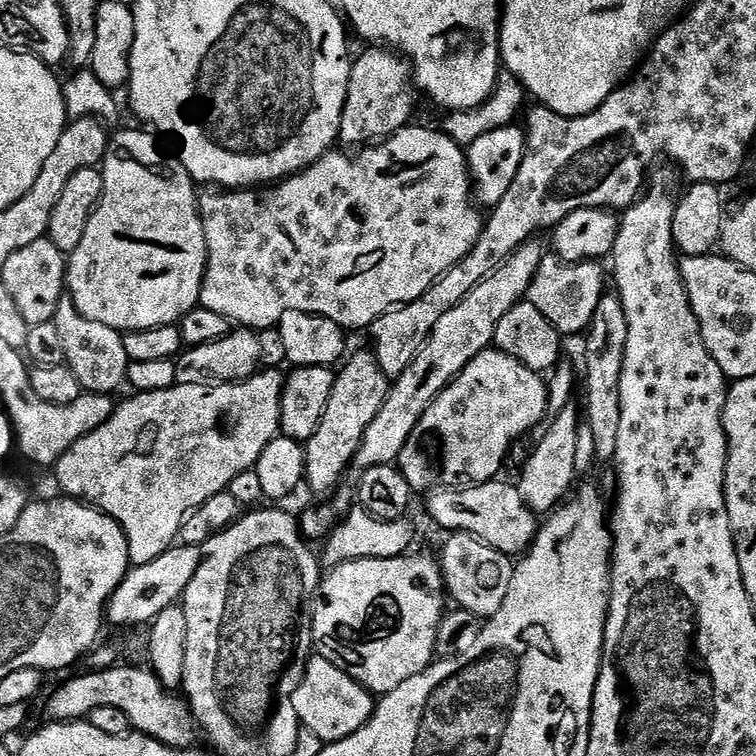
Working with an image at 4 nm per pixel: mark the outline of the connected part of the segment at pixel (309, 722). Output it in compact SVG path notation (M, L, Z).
M316 654L304 667L304 676L292 695L292 705L301 725L307 731L321 742L331 742L346 738L366 726L372 716L374 696L356 680L349 678L345 672L338 670L338 666Z

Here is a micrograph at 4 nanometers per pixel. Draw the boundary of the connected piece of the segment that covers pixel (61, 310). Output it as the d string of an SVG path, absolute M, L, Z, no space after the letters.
M71 298L60 301L54 323L59 336L62 337L64 363L68 365L74 378L78 378L84 392L116 394L120 387L125 387L130 361L121 333L110 326L90 322L90 318L86 318L76 309Z

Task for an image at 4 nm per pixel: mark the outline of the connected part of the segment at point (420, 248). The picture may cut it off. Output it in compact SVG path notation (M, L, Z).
M409 126L398 130L387 140L368 146L359 153L357 160L351 160L349 153L344 150L333 150L326 153L318 162L308 168L295 172L271 186L260 186L255 190L208 190L199 197L200 217L206 230L206 244L208 246L208 269L204 275L204 285L200 291L199 307L214 310L214 314L222 314L222 318L231 320L233 325L243 326L248 330L263 330L275 328L280 323L282 314L290 310L312 312L316 316L334 322L338 327L351 330L351 328L371 329L372 323L380 316L385 316L393 308L401 304L409 304L430 286L434 286L450 269L462 262L470 250L478 242L484 230L485 217L476 213L477 205L474 203L474 185L472 174L468 170L468 158L463 147L443 130L435 132L432 128L416 128Z

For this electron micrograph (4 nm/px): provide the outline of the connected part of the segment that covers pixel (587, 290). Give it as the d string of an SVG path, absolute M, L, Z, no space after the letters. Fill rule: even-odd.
M545 254L538 274L528 288L527 303L538 306L544 317L560 331L561 337L587 333L598 310L598 302L606 295L604 272L600 267L596 262L568 264L558 255Z

